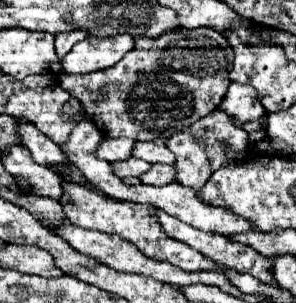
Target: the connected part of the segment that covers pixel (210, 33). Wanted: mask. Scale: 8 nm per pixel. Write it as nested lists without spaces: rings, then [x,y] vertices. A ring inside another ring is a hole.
[[[196,28],[168,32],[158,40],[136,40],[136,46],[114,66],[90,74],[60,74],[58,80],[72,98],[76,98],[98,130],[106,138],[132,138],[132,140],[166,140],[178,132],[188,130],[194,122],[216,110],[226,94],[230,80],[230,64],[234,60],[232,48],[226,38],[214,28]]]

